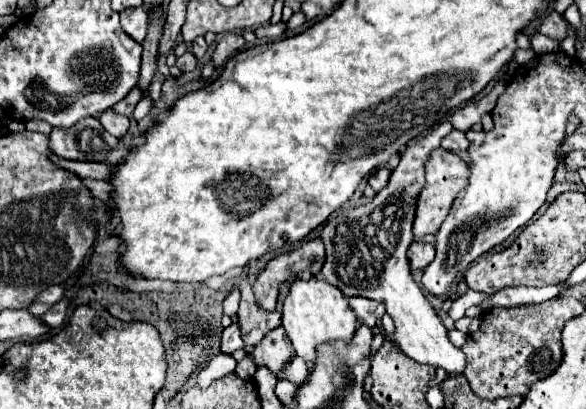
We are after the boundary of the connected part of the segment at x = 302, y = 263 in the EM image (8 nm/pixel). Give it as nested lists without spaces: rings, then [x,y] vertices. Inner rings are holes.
[[[312,238],[302,246],[298,246],[296,250],[272,258],[252,284],[258,306],[264,310],[276,310],[276,298],[280,286],[296,278],[302,270],[318,274],[322,264],[324,264],[324,244],[320,238]]]

